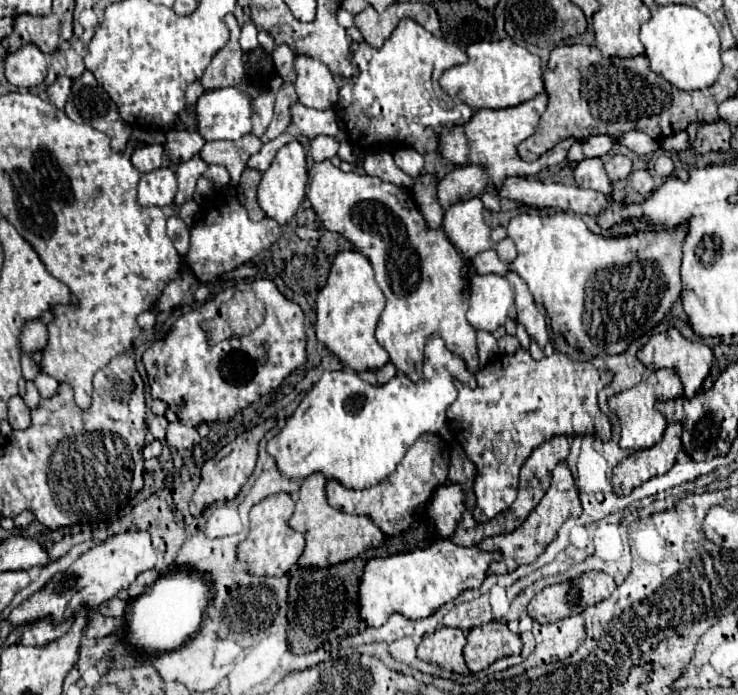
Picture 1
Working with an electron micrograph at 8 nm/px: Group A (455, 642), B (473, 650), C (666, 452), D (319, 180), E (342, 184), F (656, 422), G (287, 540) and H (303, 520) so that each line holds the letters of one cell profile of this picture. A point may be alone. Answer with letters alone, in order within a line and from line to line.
A
B
C
D E
F
G
H

